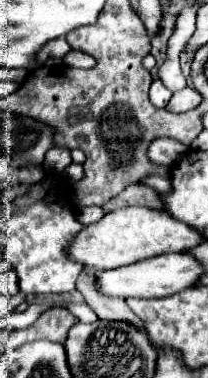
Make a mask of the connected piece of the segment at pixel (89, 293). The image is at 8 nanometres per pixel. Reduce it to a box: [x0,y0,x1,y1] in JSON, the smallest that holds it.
[77,268,145,330]

